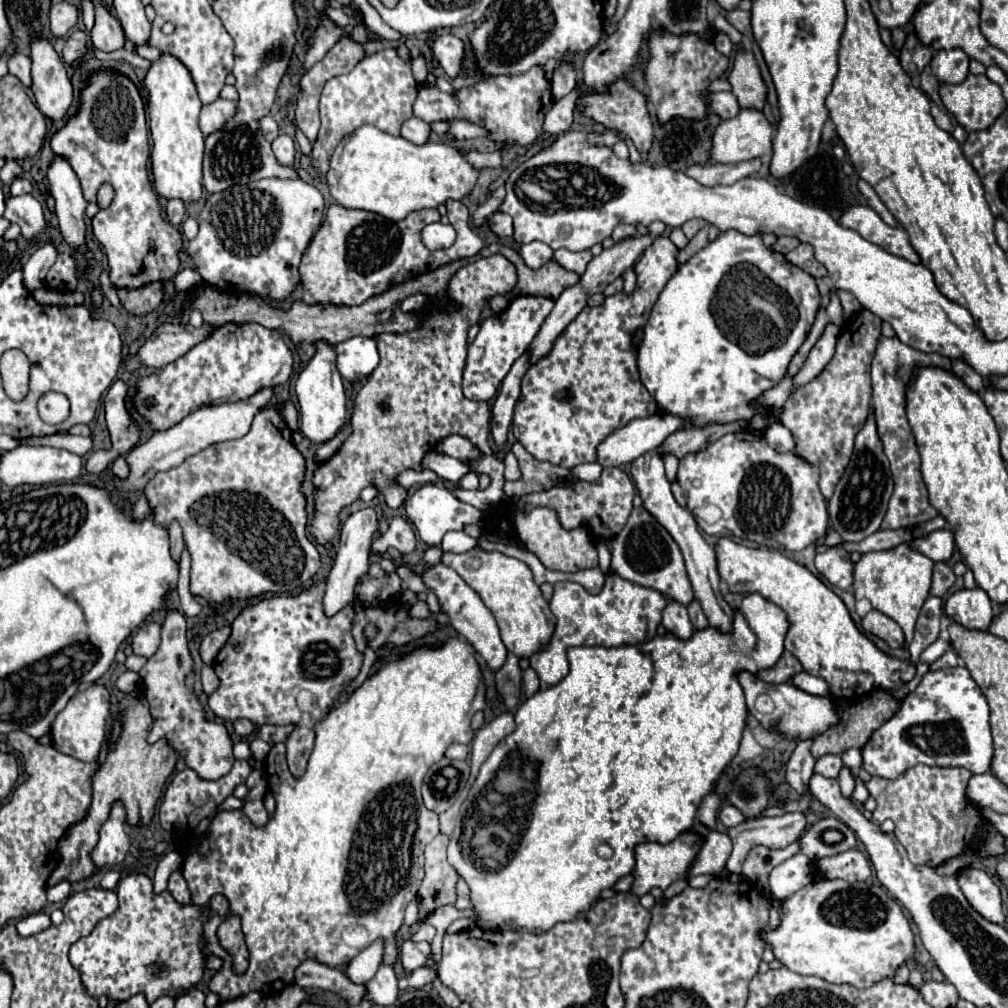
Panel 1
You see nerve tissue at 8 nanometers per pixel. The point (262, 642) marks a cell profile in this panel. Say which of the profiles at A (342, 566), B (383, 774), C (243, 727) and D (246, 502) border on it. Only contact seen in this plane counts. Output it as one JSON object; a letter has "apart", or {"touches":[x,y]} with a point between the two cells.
{"A":{"touches":[323,607]},"B":{"touches":[310,752]},"C":{"touches":[245,718]},"D":{"touches":[280,595]}}

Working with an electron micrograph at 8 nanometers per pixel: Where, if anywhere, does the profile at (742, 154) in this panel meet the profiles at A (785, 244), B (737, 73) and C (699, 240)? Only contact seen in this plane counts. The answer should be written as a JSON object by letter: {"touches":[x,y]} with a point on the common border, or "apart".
{"A":"apart","B":{"touches":[751,107]},"C":"apart"}

